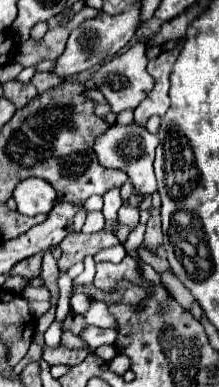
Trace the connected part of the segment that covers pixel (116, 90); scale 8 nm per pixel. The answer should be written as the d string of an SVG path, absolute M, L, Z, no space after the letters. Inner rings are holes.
M138 42L134 44L132 48L128 48L124 54L104 62L94 74L92 74L92 82L94 82L94 88L102 92L102 96L106 98L106 104L110 106L110 110L114 114L126 110L126 108L136 108L146 96L148 92L152 90L154 86L154 80L152 76L146 72L146 44Z

